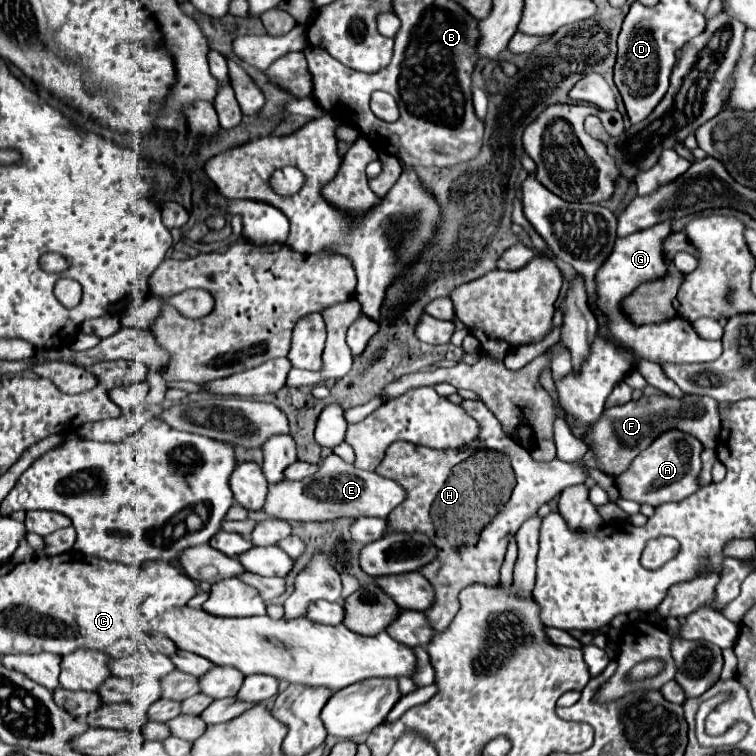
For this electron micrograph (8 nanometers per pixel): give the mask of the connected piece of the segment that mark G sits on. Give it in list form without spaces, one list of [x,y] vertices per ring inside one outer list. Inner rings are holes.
[[[671,220],[659,222],[647,230],[639,230],[631,236],[617,238],[613,252],[603,262],[599,272],[595,274],[595,302],[593,306],[603,312],[605,326],[609,328],[609,338],[595,336],[591,342],[591,354],[579,370],[571,370],[565,378],[555,380],[557,396],[561,408],[579,418],[581,424],[595,422],[605,406],[607,396],[611,390],[629,376],[637,360],[649,360],[655,364],[687,364],[687,362],[711,362],[721,356],[721,342],[719,340],[703,340],[697,336],[693,326],[681,316],[667,318],[659,324],[635,324],[623,310],[623,300],[633,294],[641,284],[661,280],[667,274],[665,262],[665,240],[671,234]]]

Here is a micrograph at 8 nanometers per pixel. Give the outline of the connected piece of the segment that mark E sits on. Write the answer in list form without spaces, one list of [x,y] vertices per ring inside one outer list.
[[[329,454],[323,458],[315,476],[309,476],[301,482],[281,480],[279,484],[269,484],[269,494],[263,504],[263,512],[273,512],[267,516],[281,518],[281,520],[297,520],[297,522],[325,522],[339,516],[347,518],[361,518],[361,516],[375,516],[387,518],[393,508],[397,508],[405,500],[405,490],[375,472],[359,470],[353,464],[345,464],[339,456]]]

